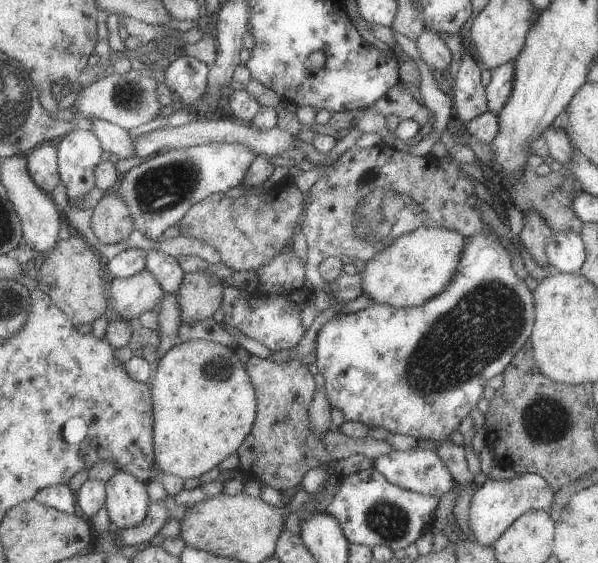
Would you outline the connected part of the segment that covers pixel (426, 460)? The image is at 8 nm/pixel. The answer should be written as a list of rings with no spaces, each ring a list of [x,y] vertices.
[[[416,447],[404,451],[394,450],[387,455],[379,456],[373,464],[390,484],[423,495],[439,498],[442,494],[446,494],[455,483],[443,460],[430,450]]]

